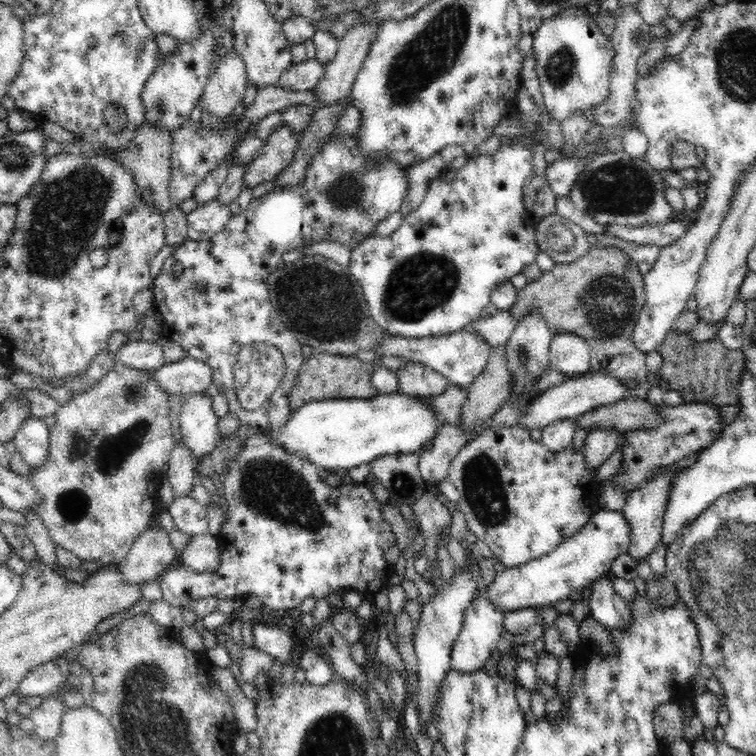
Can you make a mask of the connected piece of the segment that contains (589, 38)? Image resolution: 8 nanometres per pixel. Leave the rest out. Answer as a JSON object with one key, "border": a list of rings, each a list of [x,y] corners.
{"border":[[[572,6],[552,18],[543,20],[541,26],[532,34],[533,53],[536,59],[535,70],[539,76],[545,109],[552,119],[560,123],[576,111],[583,111],[600,104],[609,93],[613,57],[611,36],[608,37],[602,33],[594,18],[595,16],[588,14],[586,6]]]}

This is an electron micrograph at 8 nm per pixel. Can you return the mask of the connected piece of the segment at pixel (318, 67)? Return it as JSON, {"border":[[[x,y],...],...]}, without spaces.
{"border":[[[310,58],[300,64],[292,63],[292,66],[284,71],[276,85],[285,90],[306,92],[306,90],[315,88],[325,70],[326,67],[322,66],[315,58]]]}

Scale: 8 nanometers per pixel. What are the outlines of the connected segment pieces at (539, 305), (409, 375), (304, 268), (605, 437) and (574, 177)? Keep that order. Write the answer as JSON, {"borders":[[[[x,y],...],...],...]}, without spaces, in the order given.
{"borders":[[[[609,246],[592,247],[584,257],[571,264],[555,264],[552,270],[518,291],[516,302],[511,306],[510,315],[516,323],[522,321],[533,309],[538,309],[552,334],[568,333],[585,338],[589,343],[608,336],[630,339],[645,301],[644,274],[640,273],[636,261],[626,252]]],[[[415,362],[397,370],[399,392],[411,397],[440,396],[450,384],[441,374]]],[[[318,254],[305,256],[290,265],[281,265],[267,278],[267,285],[270,302],[277,310],[281,321],[292,331],[300,343],[313,346],[316,352],[350,356],[360,350],[374,350],[382,337],[388,335],[372,321],[363,295],[363,288],[355,278],[352,278],[350,269],[347,266],[336,264],[324,256]]],[[[592,427],[587,434],[582,452],[585,457],[586,469],[598,469],[618,448],[620,434],[614,429]]],[[[585,157],[564,158],[554,160],[546,166],[546,178],[554,195],[558,197],[569,197],[574,184],[576,184],[582,171],[590,161]]]]}

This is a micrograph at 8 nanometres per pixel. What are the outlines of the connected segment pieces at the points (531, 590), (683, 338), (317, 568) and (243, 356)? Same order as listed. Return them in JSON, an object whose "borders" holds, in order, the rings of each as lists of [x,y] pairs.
{"borders":[[[[600,508],[582,530],[558,544],[552,552],[520,566],[504,569],[485,587],[489,602],[504,614],[522,608],[550,606],[558,600],[574,597],[594,580],[600,580],[610,569],[611,562],[624,554],[631,541],[629,524],[623,512]]],[[[675,327],[666,334],[664,342],[656,348],[663,358],[658,373],[670,390],[676,390],[688,403],[708,403],[721,407],[738,403],[737,380],[744,368],[743,350],[730,350],[717,337],[695,344],[691,334],[682,333]]],[[[253,427],[246,433],[247,437],[241,446],[238,454],[230,460],[228,472],[222,476],[223,487],[221,489],[223,503],[226,506],[225,521],[215,536],[219,541],[220,547],[220,562],[215,571],[209,573],[197,573],[194,570],[186,568],[181,562],[172,564],[163,574],[160,581],[162,590],[162,599],[164,599],[172,607],[183,607],[191,600],[200,600],[201,598],[214,597],[218,600],[228,600],[228,598],[238,598],[243,600],[248,596],[258,596],[263,606],[269,607],[272,610],[292,610],[292,608],[299,608],[303,600],[313,596],[315,599],[328,599],[332,594],[336,596],[338,590],[354,590],[363,597],[372,597],[378,593],[383,587],[388,586],[389,577],[395,572],[394,567],[396,559],[400,554],[396,538],[392,533],[392,526],[388,521],[382,517],[380,507],[382,502],[376,499],[372,490],[365,482],[354,482],[352,480],[344,480],[342,484],[332,486],[326,483],[318,475],[316,465],[314,465],[308,458],[301,458],[295,456],[288,450],[284,449],[282,445],[274,443],[272,437],[268,437],[266,433],[260,428]]],[[[254,342],[239,350],[236,361],[233,364],[233,384],[240,406],[248,412],[254,412],[260,408],[273,390],[280,384],[285,373],[284,355],[268,343]]]]}

